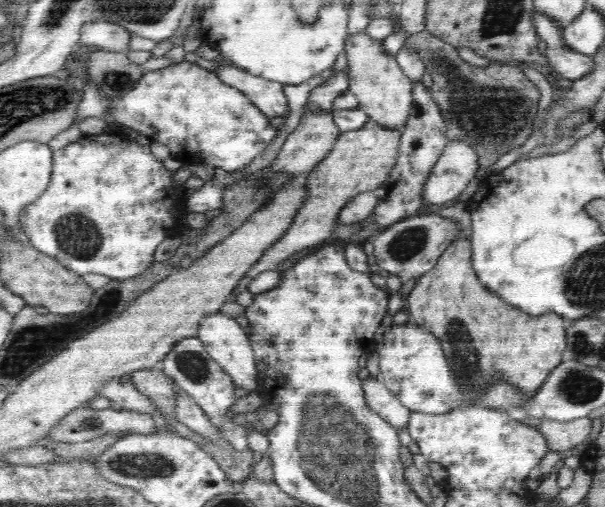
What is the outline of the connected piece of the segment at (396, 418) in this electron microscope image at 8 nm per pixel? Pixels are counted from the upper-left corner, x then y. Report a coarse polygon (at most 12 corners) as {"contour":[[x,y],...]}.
{"contour":[[380,378],[361,382],[366,405],[397,430],[408,428],[411,411]]}

